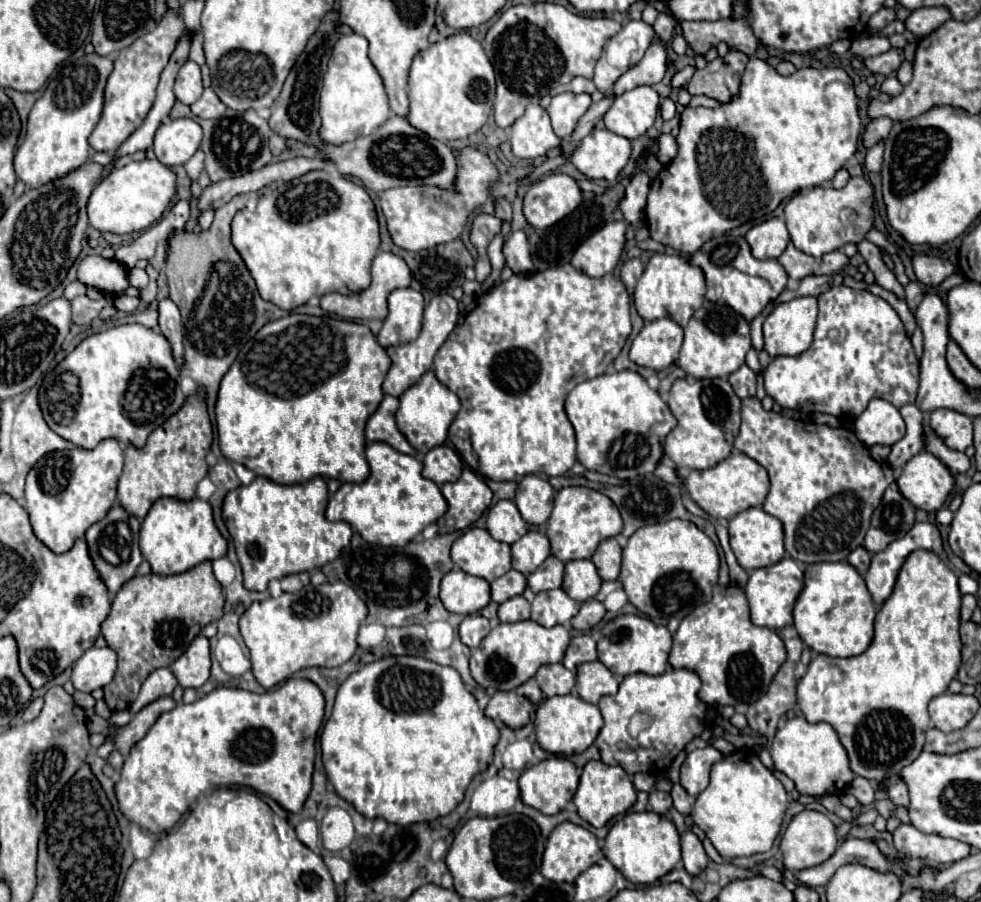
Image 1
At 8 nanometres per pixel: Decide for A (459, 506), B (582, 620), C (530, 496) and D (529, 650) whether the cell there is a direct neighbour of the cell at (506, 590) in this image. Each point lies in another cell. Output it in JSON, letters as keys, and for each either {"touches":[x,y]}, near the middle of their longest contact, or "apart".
{"A":"apart","B":"apart","C":"apart","D":"apart"}

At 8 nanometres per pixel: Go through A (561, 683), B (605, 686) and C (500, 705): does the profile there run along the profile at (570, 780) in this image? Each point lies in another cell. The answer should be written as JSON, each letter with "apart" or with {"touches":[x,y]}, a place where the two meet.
{"A":"apart","B":"apart","C":"apart"}

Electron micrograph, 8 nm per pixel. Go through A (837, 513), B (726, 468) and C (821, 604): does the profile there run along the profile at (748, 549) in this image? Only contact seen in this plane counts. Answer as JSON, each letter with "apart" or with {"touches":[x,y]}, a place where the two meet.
{"A":{"touches":[781,525]},"B":{"touches":[743,510]},"C":"apart"}

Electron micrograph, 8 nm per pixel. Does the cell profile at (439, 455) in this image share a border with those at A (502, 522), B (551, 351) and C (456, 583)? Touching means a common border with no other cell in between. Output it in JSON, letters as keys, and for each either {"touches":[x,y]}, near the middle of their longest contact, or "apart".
{"A":"apart","B":{"touches":[459,455]},"C":"apart"}

